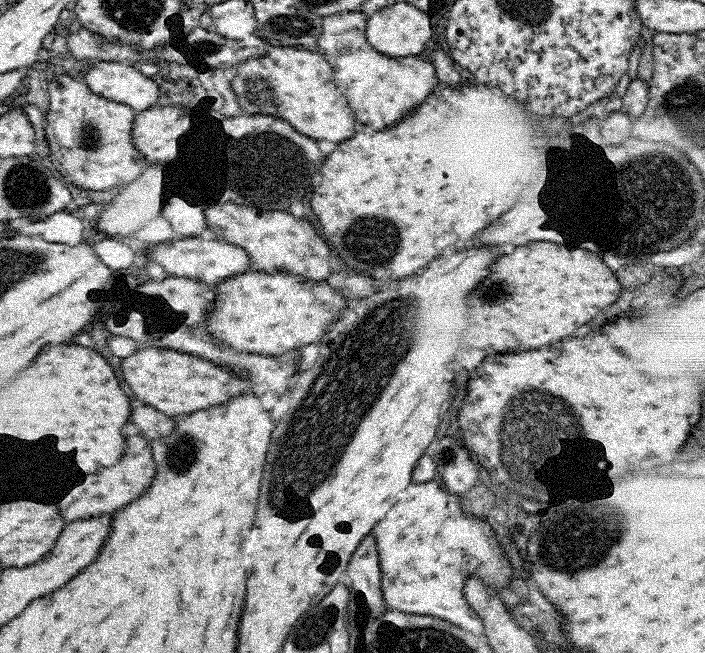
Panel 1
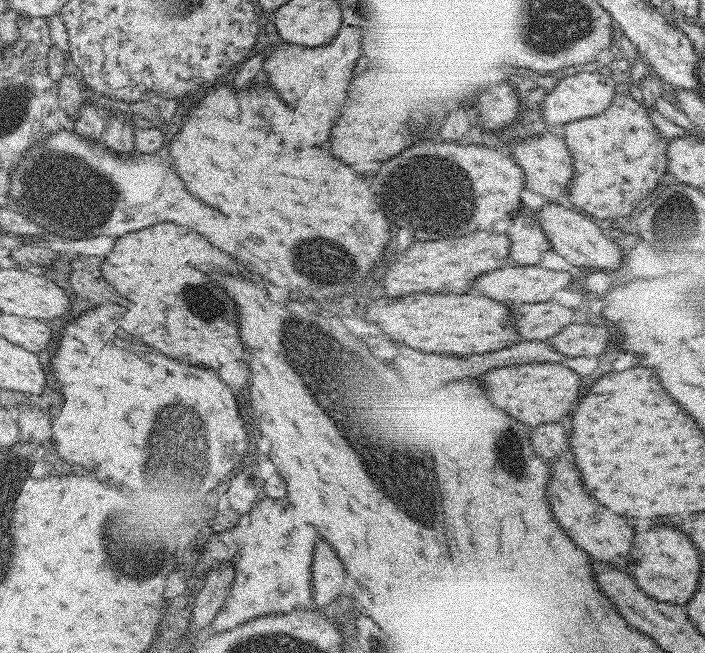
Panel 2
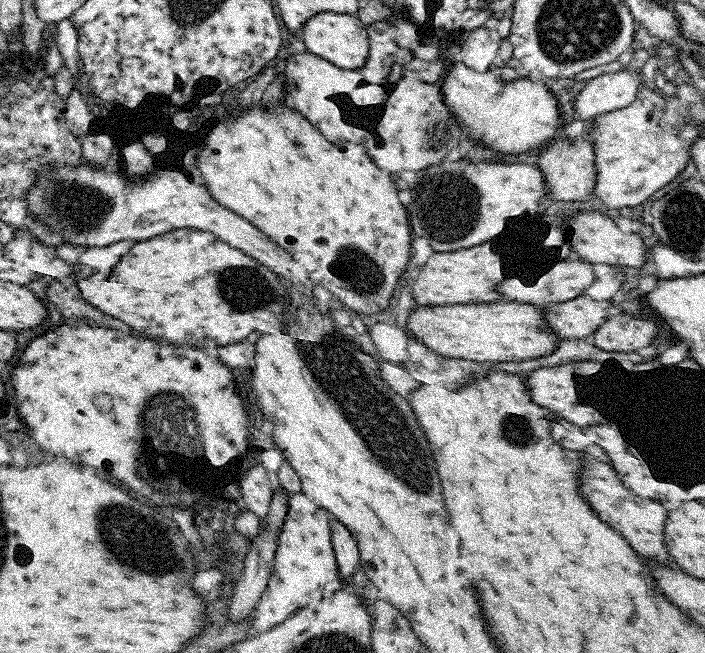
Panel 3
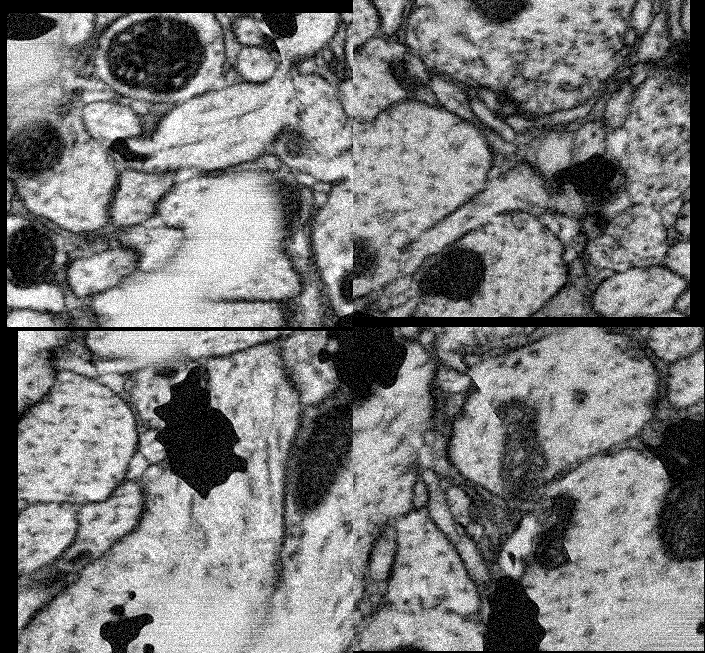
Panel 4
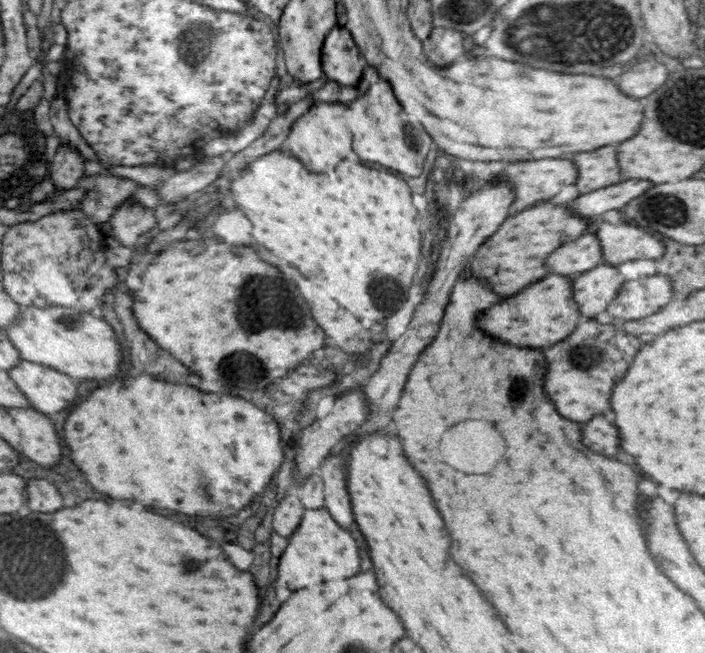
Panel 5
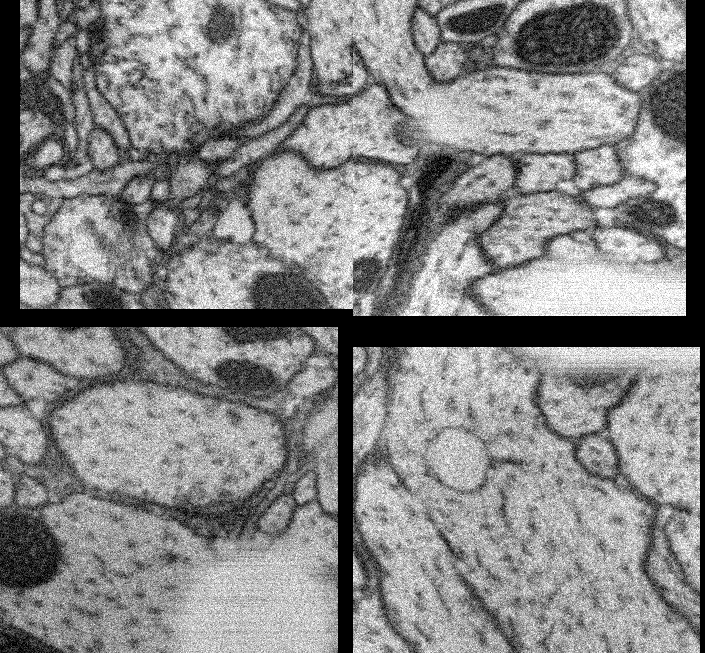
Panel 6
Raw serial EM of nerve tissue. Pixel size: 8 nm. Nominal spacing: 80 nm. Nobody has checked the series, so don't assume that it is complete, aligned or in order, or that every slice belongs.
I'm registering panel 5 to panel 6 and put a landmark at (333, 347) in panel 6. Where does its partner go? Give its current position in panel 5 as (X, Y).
(352, 350)

